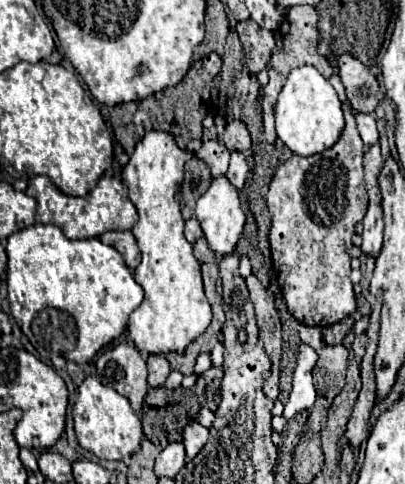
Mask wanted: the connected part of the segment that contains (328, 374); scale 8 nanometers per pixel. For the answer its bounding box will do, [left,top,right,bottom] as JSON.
[300,326,348,399]

